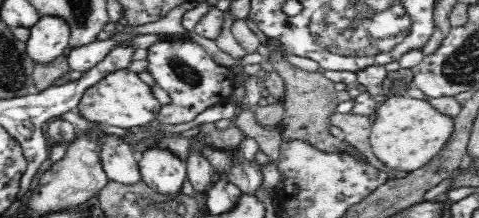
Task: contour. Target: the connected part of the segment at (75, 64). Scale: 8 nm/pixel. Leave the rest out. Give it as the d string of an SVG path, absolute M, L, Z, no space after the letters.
M119 32L115 33L111 39L107 39L107 41L93 41L87 45L75 46L68 55L69 65L71 69L83 73L97 65L118 41L125 41L131 39L131 37L133 35L121 35Z

